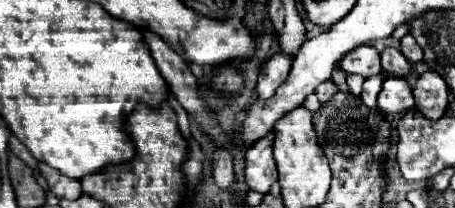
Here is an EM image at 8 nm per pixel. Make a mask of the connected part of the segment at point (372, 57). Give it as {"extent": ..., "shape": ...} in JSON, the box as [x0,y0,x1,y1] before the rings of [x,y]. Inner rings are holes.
{"extent":[340,46,382,78],"shape":[[[360,46],[356,52],[348,52],[340,62],[346,74],[360,74],[364,78],[374,76],[382,70],[380,66],[380,52],[374,46]]]}

